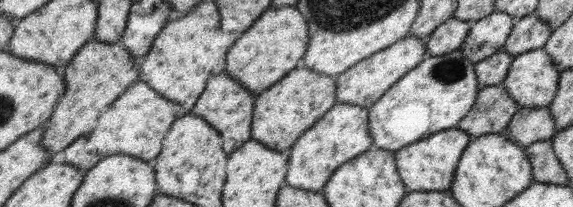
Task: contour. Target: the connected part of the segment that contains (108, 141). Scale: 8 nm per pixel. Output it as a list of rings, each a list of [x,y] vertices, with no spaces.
[[[138,80],[130,84],[109,108],[98,116],[96,125],[88,133],[85,148],[93,154],[112,156],[130,155],[144,161],[153,160],[161,150],[161,143],[173,121],[186,115],[188,109],[166,101],[146,82]]]

